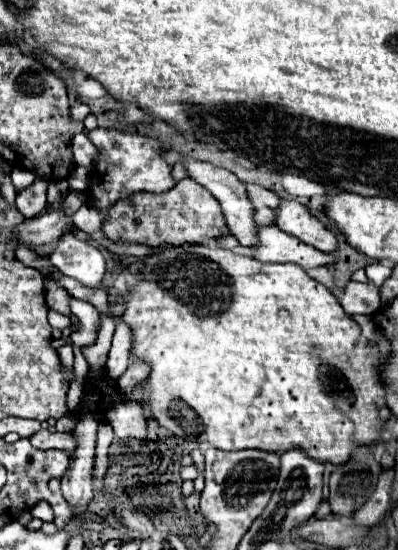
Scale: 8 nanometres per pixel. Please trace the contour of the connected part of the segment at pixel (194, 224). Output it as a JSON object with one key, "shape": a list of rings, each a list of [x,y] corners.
{"shape":[[[184,178],[172,190],[162,194],[134,192],[126,198],[114,202],[102,220],[102,234],[112,242],[134,242],[146,246],[164,246],[164,244],[194,244],[202,242],[204,236],[218,238],[228,234],[228,228],[222,218],[222,210],[216,198],[198,186],[198,182]]]}

